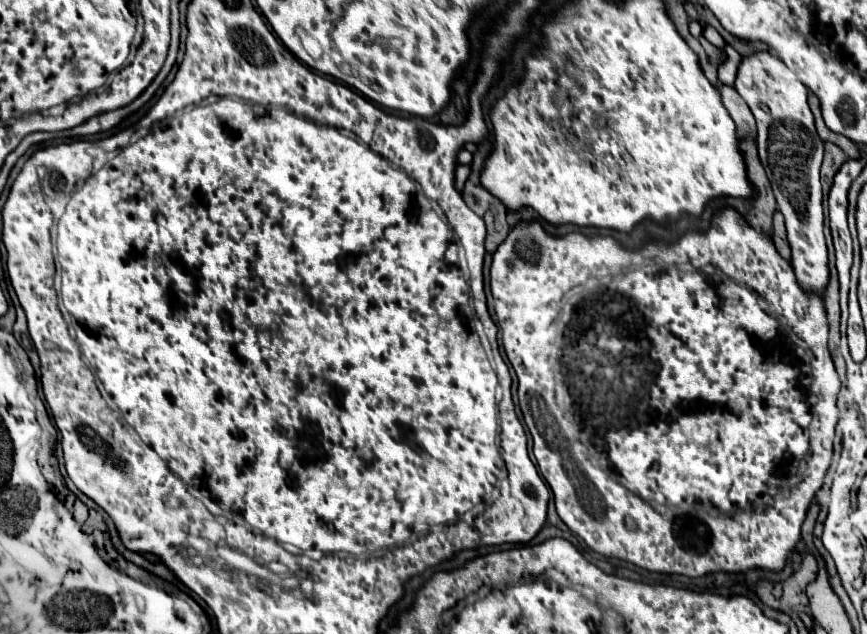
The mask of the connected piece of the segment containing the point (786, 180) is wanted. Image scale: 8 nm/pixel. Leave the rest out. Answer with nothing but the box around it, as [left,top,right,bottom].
[735,52,829,294]

